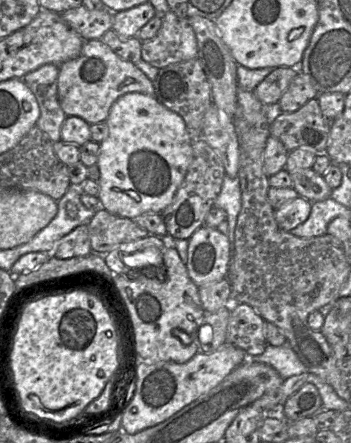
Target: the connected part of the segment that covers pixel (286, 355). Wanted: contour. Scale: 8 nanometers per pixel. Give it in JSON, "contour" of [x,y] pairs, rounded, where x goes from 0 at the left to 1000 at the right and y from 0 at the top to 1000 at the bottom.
{"contour":[[[821,772],[801,781],[761,777],[755,792],[735,804],[707,806],[718,815],[761,822],[781,831],[806,858],[835,847],[875,840]]]}

